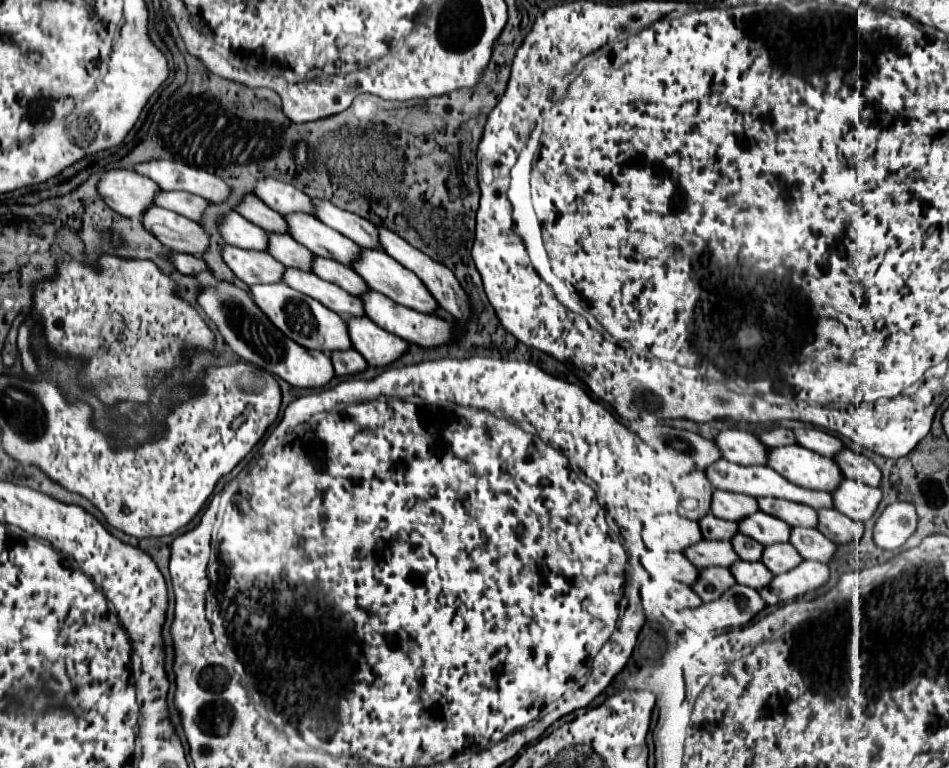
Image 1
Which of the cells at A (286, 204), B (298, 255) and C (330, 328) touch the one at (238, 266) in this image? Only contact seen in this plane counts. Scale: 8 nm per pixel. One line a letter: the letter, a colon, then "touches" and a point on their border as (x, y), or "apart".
A: apart
B: touches (276, 260)
C: touches (265, 283)

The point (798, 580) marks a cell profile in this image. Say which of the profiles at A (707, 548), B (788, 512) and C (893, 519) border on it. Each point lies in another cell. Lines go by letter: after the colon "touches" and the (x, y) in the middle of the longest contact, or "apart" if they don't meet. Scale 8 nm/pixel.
A: apart
B: apart
C: apart

